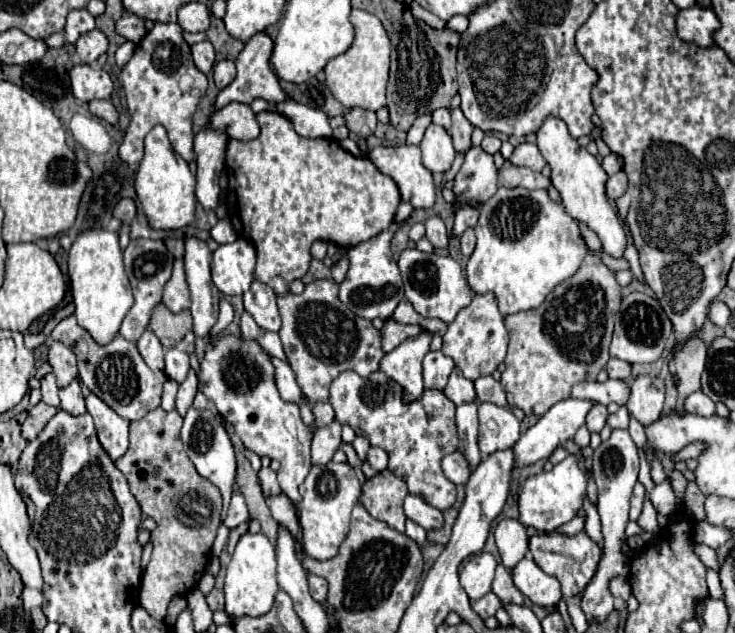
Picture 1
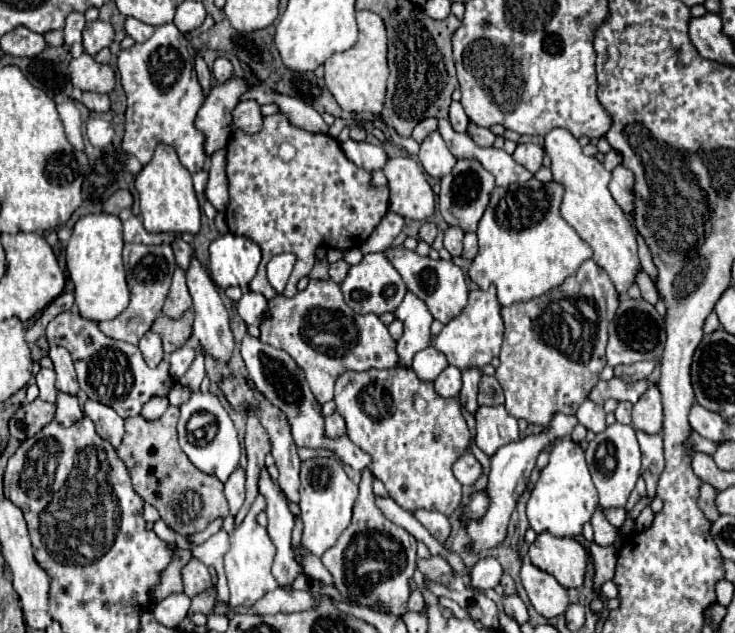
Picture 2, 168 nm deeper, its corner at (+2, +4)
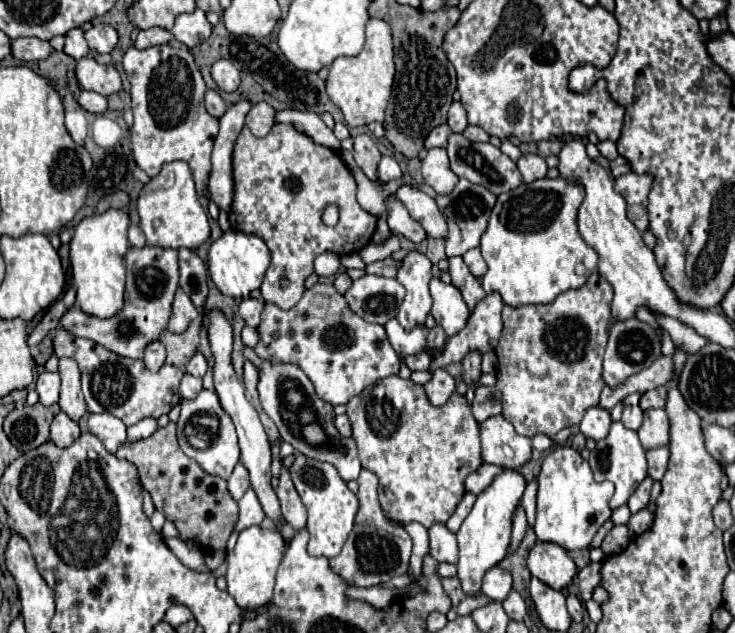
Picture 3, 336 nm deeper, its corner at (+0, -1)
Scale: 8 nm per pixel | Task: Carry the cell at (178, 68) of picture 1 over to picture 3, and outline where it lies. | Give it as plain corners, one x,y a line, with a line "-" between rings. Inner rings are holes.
170,44
152,48
130,48
124,54
124,70
132,84
132,112
134,126
130,128
132,156
150,178
158,176
162,166
174,160
188,162
196,190
202,194
210,178
210,152
216,138
218,120
208,116
204,108
206,84
188,48
174,48

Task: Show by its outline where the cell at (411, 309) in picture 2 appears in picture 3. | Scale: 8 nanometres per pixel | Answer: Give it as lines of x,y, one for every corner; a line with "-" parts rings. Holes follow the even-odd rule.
410,250
396,274
396,280
406,288
406,298
396,316
404,328
412,328
412,324
422,324
430,314
432,308
432,298
428,290
430,278
432,262
418,250

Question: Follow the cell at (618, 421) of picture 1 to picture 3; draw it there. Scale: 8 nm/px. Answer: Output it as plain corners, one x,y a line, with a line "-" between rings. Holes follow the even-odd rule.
626,406
622,412
622,422
630,430
638,430
642,426
642,408
640,406

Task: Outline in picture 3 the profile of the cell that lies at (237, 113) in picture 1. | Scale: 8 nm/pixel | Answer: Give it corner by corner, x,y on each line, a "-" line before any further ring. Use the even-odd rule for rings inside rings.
258,102
250,108
250,112
246,116
246,126
252,130
254,136
266,136
272,130
272,126
276,124
274,114
276,114
276,110
270,104

